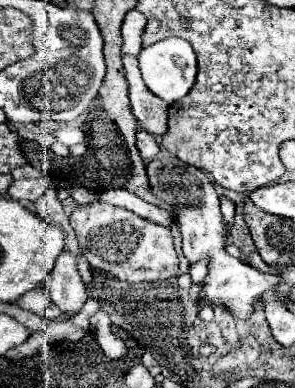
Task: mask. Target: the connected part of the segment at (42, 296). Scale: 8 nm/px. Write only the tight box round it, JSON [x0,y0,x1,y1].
[17,288,61,320]

